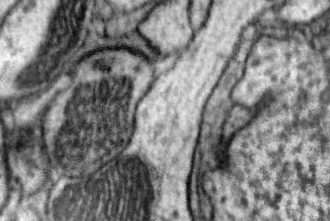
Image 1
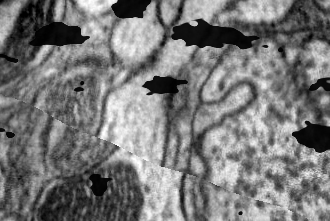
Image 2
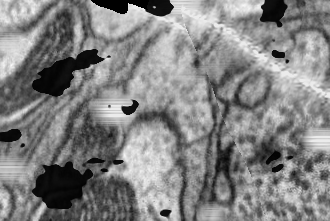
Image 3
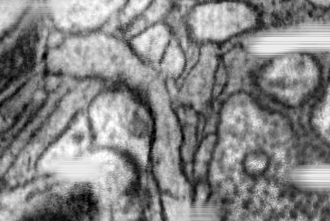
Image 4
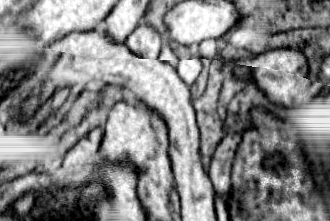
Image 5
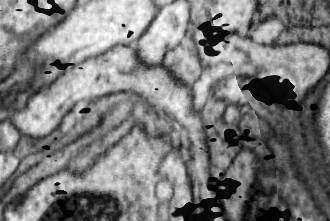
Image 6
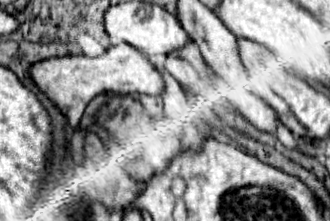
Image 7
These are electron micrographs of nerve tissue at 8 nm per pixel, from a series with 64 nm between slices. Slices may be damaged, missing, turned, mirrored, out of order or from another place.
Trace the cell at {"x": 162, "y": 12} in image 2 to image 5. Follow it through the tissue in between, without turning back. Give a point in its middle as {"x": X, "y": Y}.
{"x": 146, "y": 42}

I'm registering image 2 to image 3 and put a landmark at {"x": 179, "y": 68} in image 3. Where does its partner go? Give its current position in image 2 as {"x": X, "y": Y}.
{"x": 156, "y": 49}

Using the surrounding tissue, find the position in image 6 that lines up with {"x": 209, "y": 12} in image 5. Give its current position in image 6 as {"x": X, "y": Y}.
{"x": 245, "y": 2}

